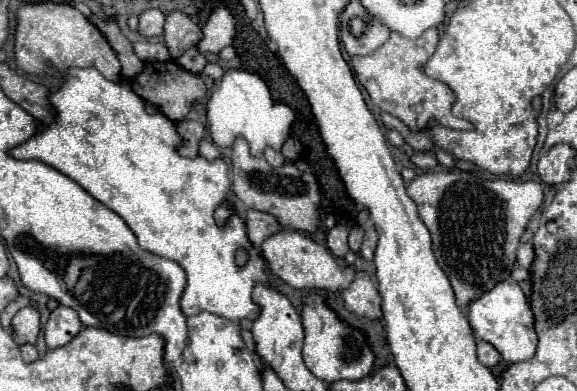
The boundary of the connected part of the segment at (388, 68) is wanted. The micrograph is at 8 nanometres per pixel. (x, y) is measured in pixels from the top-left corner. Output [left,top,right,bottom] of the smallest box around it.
[353,28,473,132]

